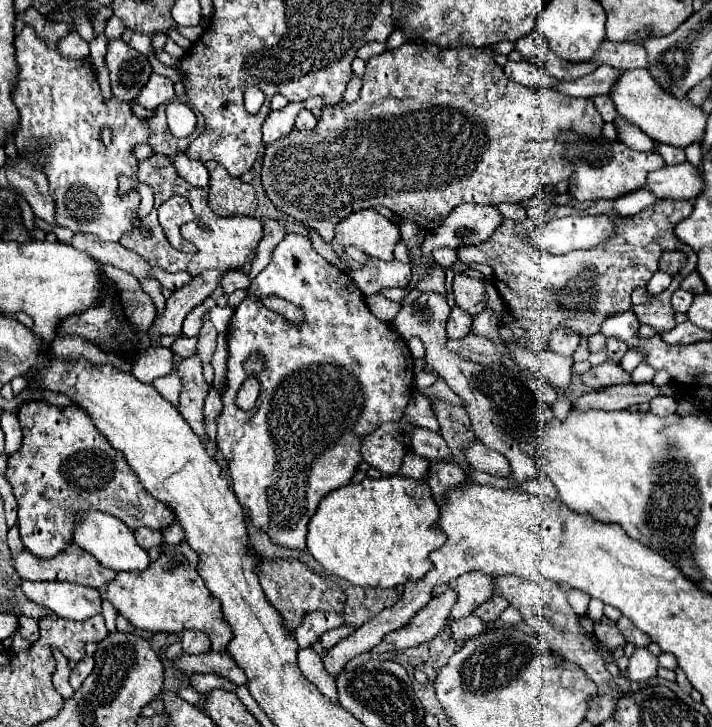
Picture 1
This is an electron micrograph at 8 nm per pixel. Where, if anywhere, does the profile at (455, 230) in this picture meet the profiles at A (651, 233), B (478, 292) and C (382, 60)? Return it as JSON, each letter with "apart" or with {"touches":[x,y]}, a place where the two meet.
{"A":{"touches":[484,241]},"B":"apart","C":{"touches":[457,206]}}

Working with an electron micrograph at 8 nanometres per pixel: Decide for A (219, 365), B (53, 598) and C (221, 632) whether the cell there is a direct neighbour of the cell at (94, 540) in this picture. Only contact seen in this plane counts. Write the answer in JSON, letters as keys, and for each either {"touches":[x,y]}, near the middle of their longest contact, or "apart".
{"A":"apart","B":"apart","C":{"touches":[135,570]}}

